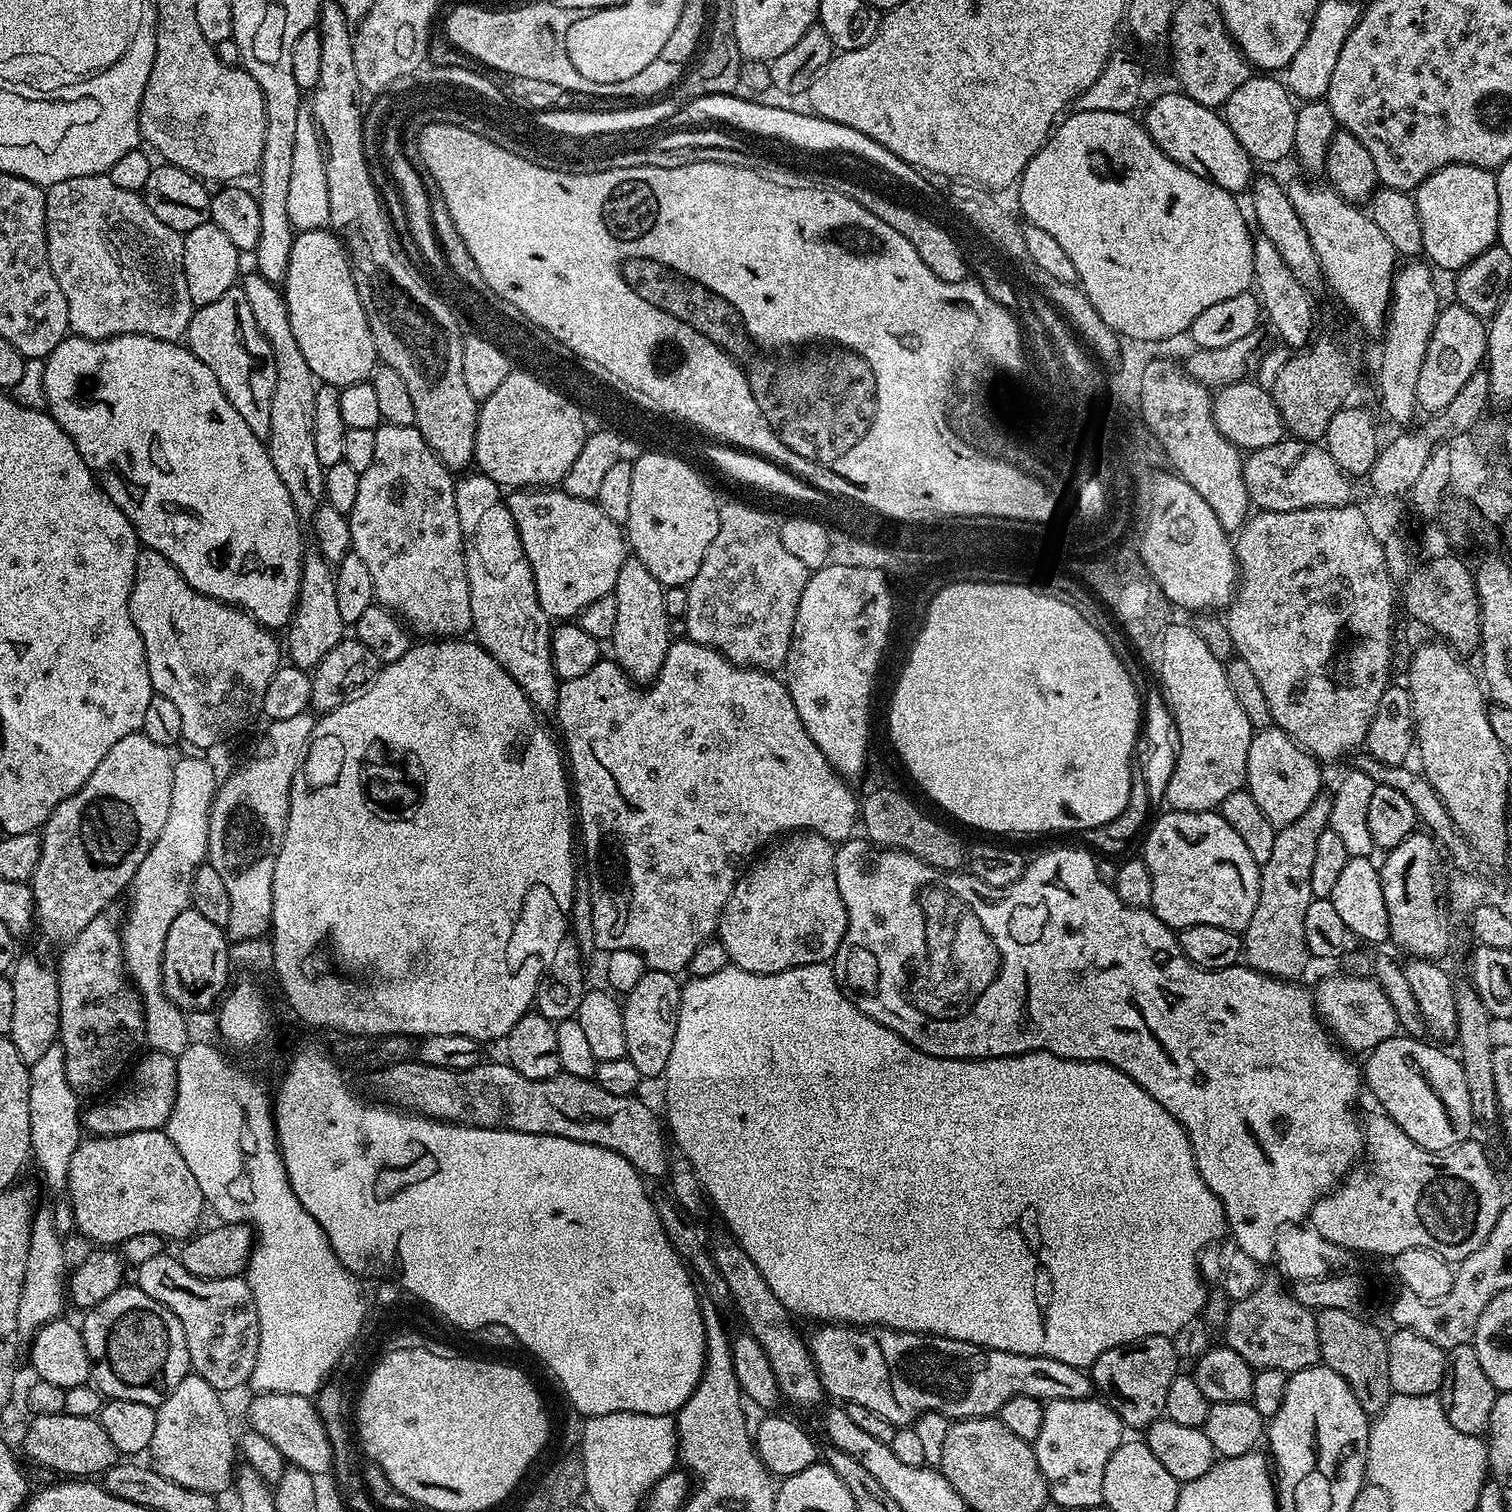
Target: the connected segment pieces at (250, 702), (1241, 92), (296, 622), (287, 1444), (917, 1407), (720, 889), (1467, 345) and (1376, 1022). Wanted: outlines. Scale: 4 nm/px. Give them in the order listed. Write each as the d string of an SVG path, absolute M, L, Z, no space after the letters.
M141 547L136 555L134 586L128 609L144 643L152 691L174 702L182 718L185 745L212 748L230 739L235 732L242 731L255 716L261 715L266 682L270 682L270 678L274 678L274 674L282 667L282 644L276 641L275 631L265 628L240 608L194 591L186 578L182 578L180 571L153 548Z
M1252 74L1230 94L1222 106L1222 115L1230 130L1234 130L1234 138L1242 142L1242 150L1246 150L1253 161L1276 164L1293 155L1296 110L1294 97L1283 79L1272 74Z
M308 554L304 557L300 589L296 599L296 610L287 625L288 644L286 640L286 656L293 665L305 670L315 669L316 665L338 646L346 636L346 625L342 622L342 614L338 614L338 594L336 593L336 574L333 565L319 554Z
M262 1392L253 1395L248 1404L248 1420L251 1431L262 1434L262 1438L270 1438L274 1446L278 1446L285 1461L295 1468L309 1472L315 1478L331 1473L332 1451L330 1438L326 1438L326 1430L322 1426L322 1418L318 1418L315 1403L307 1396L298 1394L278 1394Z
M816 1326L813 1328L816 1329L813 1330L812 1336L809 1335L807 1337L808 1349L812 1352L812 1361L816 1363L816 1369L820 1375L820 1381L825 1393L829 1397L833 1396L836 1399L833 1401L843 1402L845 1405L859 1402L861 1406L874 1410L874 1414L882 1414L882 1418L886 1418L886 1422L897 1426L915 1425L917 1418L927 1412L937 1412L948 1417L949 1421L952 1422L969 1420L975 1416L996 1416L1003 1404L1010 1402L1010 1398L1018 1398L1019 1396L1029 1396L1041 1402L1049 1400L1090 1400L1094 1396L1092 1377L1085 1369L1066 1366L1066 1362L1058 1362L1054 1358L1010 1354L1009 1352L994 1350L993 1348L980 1348L977 1344L962 1342L961 1340L946 1338L945 1336L921 1336L918 1332L899 1332L893 1328L881 1328L879 1326Z
M681 638L673 639L669 643L660 675L645 688L634 686L633 681L628 679L628 675L612 658L602 658L594 666L590 666L587 674L570 678L559 685L554 717L556 716L557 722L560 723L560 732L564 735L563 747L566 749L566 760L570 765L570 780L574 785L574 808L578 813L579 835L580 832L584 835L585 850L600 860L605 859L606 867L616 868L620 864L620 880L590 879L597 949L605 953L614 950L634 950L644 959L645 965L651 971L683 973L690 958L694 958L694 950L698 950L698 946L717 935L720 915L732 896L734 886L742 875L742 869L769 841L781 834L801 830L819 832L822 838L831 840L837 846L853 839L855 832L852 831L855 828L857 831L858 817L862 812L861 801L858 796L856 800L855 794L852 793L852 788L848 785L851 783L832 769L822 750L818 750L814 738L806 734L806 726L802 726L802 718L798 718L798 710L794 710L788 685L778 677L779 675L771 672L761 672L759 668L741 668L739 664L731 664L721 652L693 640Z
M1452 302L1449 308L1448 305L1441 307L1426 346L1426 358L1422 358L1422 371L1418 373L1416 402L1419 411L1435 414L1450 406L1450 402L1454 402L1454 394L1466 386L1466 378L1479 371L1485 363L1487 350L1488 329L1481 317L1458 302Z
M1362 974L1348 975L1352 976L1328 976L1314 988L1316 1014L1338 1041L1339 1047L1352 1054L1367 1054L1386 1042L1386 1038L1397 1035L1396 1014L1389 998L1374 979L1358 976Z

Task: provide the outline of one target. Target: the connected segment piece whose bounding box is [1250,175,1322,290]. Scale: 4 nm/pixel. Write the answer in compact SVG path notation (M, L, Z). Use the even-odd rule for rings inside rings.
M1257 175L1250 185L1251 192L1252 212L1256 215L1255 227L1259 235L1270 238L1270 242L1278 246L1278 254L1282 254L1286 266L1290 266L1290 274L1298 278L1303 288L1315 290L1319 284L1322 284L1320 263L1314 254L1314 246L1310 246L1306 226L1302 226L1302 218L1298 218L1298 210L1294 210L1290 202L1285 185L1283 183L1280 185L1278 181L1271 180L1268 176Z

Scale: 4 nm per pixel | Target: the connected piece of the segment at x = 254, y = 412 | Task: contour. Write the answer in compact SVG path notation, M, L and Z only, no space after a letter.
M233 286L209 304L199 305L193 311L188 331L186 346L199 360L206 362L218 378L218 386L230 398L230 406L242 414L246 426L254 430L259 440L267 441L270 434L270 402L274 402L274 354L270 342L266 340L258 322L254 320L254 310L246 298L243 287Z

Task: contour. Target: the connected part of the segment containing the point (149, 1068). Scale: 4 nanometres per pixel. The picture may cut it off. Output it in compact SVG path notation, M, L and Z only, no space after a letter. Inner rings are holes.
M158 1050L145 1051L131 1067L125 1080L108 1100L83 1111L83 1129L92 1136L117 1136L138 1130L163 1129L177 1096L177 1064L175 1057Z

